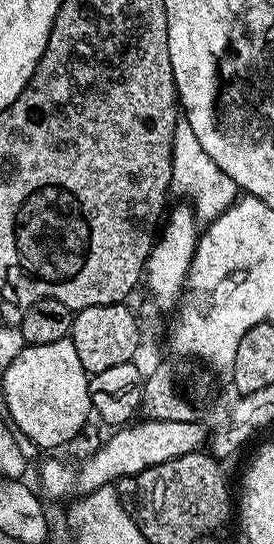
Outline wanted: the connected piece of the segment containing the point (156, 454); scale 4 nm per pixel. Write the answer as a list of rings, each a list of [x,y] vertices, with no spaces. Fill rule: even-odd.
[[[141,419],[110,432],[113,434],[90,457],[83,458],[78,465],[51,457],[55,455],[46,456],[49,458],[37,469],[37,481],[42,489],[40,492],[46,498],[54,497],[57,501],[63,500],[64,497],[69,497],[68,499],[86,497],[91,491],[116,483],[122,477],[135,475],[149,465],[167,463],[171,459],[179,459],[179,455],[198,452],[207,441],[207,429],[203,426],[201,421],[167,423]]]

